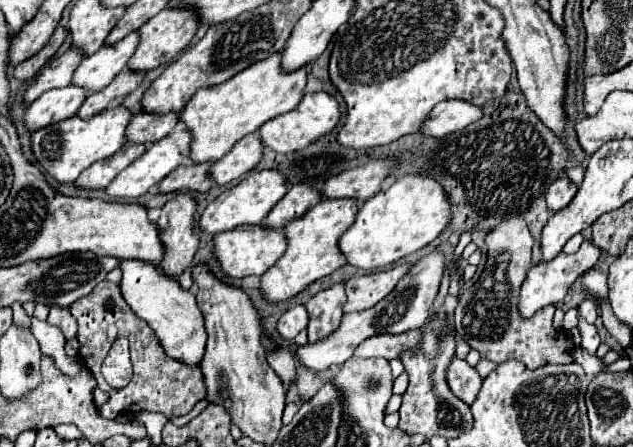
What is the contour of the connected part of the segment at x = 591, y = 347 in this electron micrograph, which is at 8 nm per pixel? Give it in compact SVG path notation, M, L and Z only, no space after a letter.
M579 316L579 326L577 326L577 328L579 328L579 332L581 332L581 348L585 348L589 354L595 354L597 348L599 348L599 344L601 344L595 326L589 324L589 322L585 322L585 320Z

